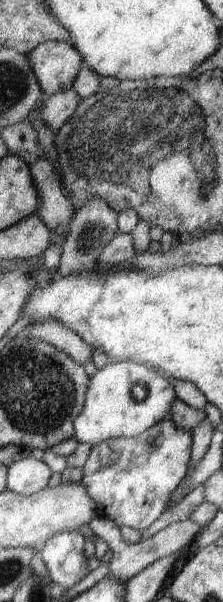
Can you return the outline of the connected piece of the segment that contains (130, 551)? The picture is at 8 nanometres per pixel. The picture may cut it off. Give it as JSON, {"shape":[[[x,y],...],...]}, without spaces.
{"shape":[[[98,520],[87,524],[88,528],[92,531],[97,538],[103,540],[107,544],[108,550],[110,550],[111,558],[109,559],[107,576],[110,576],[112,580],[118,580],[118,582],[126,582],[130,580],[135,574],[138,574],[140,570],[144,570],[146,566],[150,566],[150,563],[168,556],[168,554],[174,554],[185,550],[195,536],[200,532],[201,527],[190,520],[176,521],[170,523],[166,527],[162,528],[154,535],[140,539],[137,543],[128,544],[122,540],[119,534],[119,526],[114,524],[112,520]]]}

